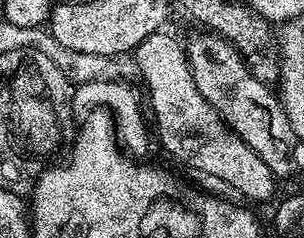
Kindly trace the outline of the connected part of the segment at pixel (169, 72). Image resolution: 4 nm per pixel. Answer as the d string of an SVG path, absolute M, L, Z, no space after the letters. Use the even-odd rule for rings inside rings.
M162 30L143 38L139 46L135 49L137 56L137 68L141 71L141 76L149 86L149 96L153 99L153 112L157 115L157 128L161 131L161 144L173 156L182 156L193 168L198 168L201 172L206 172L209 176L214 176L217 180L222 180L225 184L230 184L241 196L246 196L249 200L269 200L277 192L278 177L274 176L271 166L243 142L236 132L229 127L221 118L221 113L213 109L211 102L199 94L199 86L195 86L189 59L185 57L185 44L177 41L169 33L169 30Z

